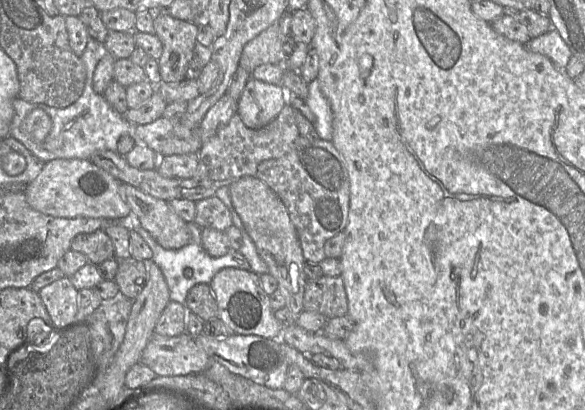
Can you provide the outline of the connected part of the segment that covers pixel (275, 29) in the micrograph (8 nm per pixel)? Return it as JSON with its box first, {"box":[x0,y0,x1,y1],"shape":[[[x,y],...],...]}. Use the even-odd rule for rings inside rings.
{"box":[239,22,287,74],"shape":[[[279,22],[272,24],[266,30],[262,31],[254,39],[249,41],[243,48],[241,58],[239,61],[239,66],[244,68],[250,74],[253,70],[263,64],[279,64],[283,65],[287,60],[287,55],[283,51],[282,44],[280,41],[279,33]]]}

